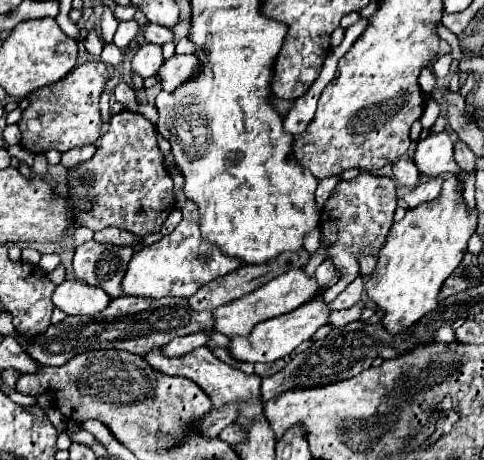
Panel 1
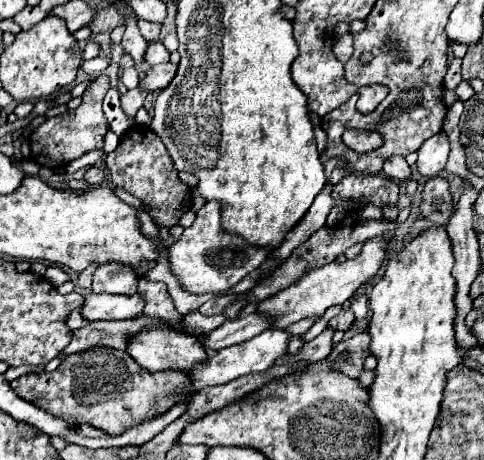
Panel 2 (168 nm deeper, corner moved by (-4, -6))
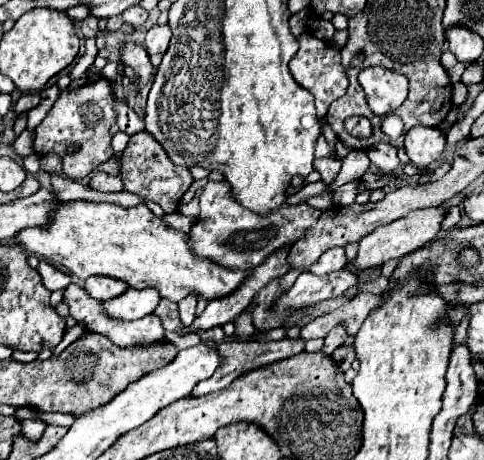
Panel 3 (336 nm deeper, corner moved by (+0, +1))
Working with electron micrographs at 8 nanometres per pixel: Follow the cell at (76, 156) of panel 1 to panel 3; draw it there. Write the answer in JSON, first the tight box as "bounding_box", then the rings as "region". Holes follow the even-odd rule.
{"bounding_box":[90,171,122,191],"region":[[[98,171],[92,175],[90,179],[90,187],[94,187],[96,191],[122,191],[122,179],[120,177],[112,177],[104,171]]]}

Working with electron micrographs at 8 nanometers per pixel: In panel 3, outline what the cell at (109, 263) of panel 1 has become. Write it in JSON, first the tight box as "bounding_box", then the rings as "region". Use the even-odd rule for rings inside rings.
{"bounding_box":[84,277,128,301],"region":[[[88,277],[84,283],[86,283],[84,289],[98,301],[118,297],[128,289],[128,285],[124,285],[124,281],[116,281],[112,277]]]}

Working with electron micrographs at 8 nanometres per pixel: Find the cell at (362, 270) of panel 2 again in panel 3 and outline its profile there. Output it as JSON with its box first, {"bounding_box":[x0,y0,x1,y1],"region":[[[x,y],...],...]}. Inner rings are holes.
{"bounding_box":[344,207,446,273],"region":[[[430,207],[430,209],[418,209],[418,211],[412,211],[388,225],[382,225],[382,227],[376,227],[372,233],[368,233],[368,237],[362,237],[360,239],[360,249],[358,249],[358,255],[354,261],[348,261],[344,269],[352,271],[352,273],[358,273],[358,271],[370,271],[370,269],[376,269],[380,265],[384,265],[386,261],[390,259],[396,259],[396,257],[402,257],[406,253],[412,253],[416,251],[418,247],[422,247],[424,243],[432,241],[440,229],[440,223],[444,219],[444,213],[446,209],[442,207]]]}

